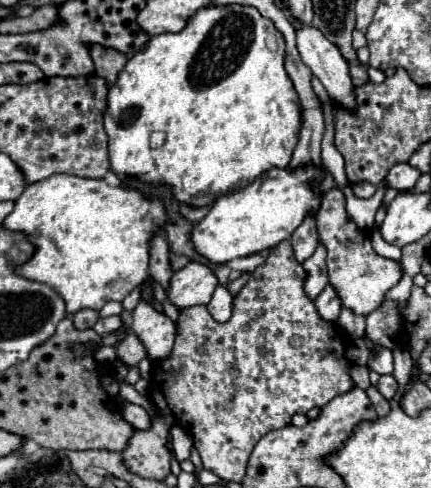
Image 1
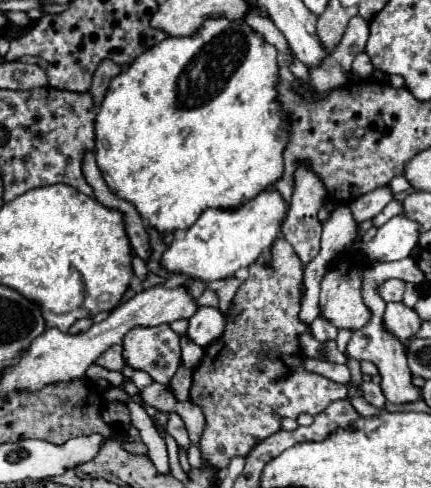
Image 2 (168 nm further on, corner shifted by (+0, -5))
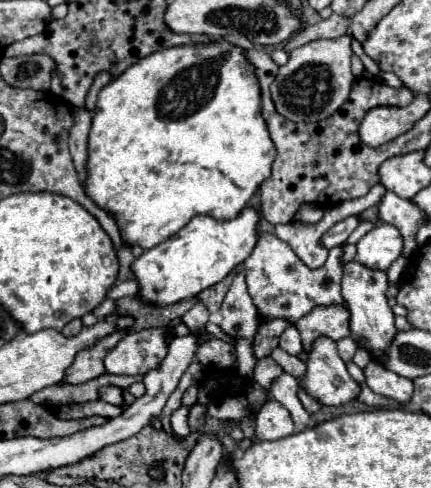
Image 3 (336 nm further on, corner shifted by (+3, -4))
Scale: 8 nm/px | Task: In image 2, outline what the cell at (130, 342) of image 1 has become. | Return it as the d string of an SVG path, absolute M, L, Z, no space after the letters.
M111 346L103 356L97 358L97 364L107 370L123 370L127 366L123 358L123 346Z

